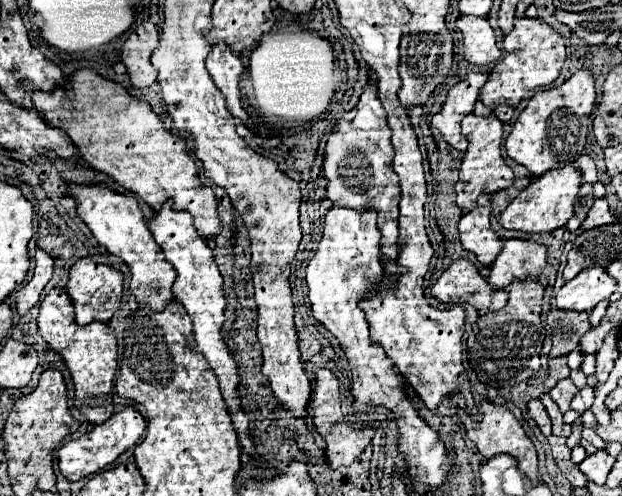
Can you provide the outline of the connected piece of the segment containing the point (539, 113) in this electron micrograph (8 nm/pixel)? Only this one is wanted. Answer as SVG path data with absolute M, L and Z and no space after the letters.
M579 70L567 82L551 90L539 90L519 114L505 140L507 156L525 166L531 176L543 176L563 164L573 164L583 154L589 130L589 116L595 108L595 80L589 70Z

